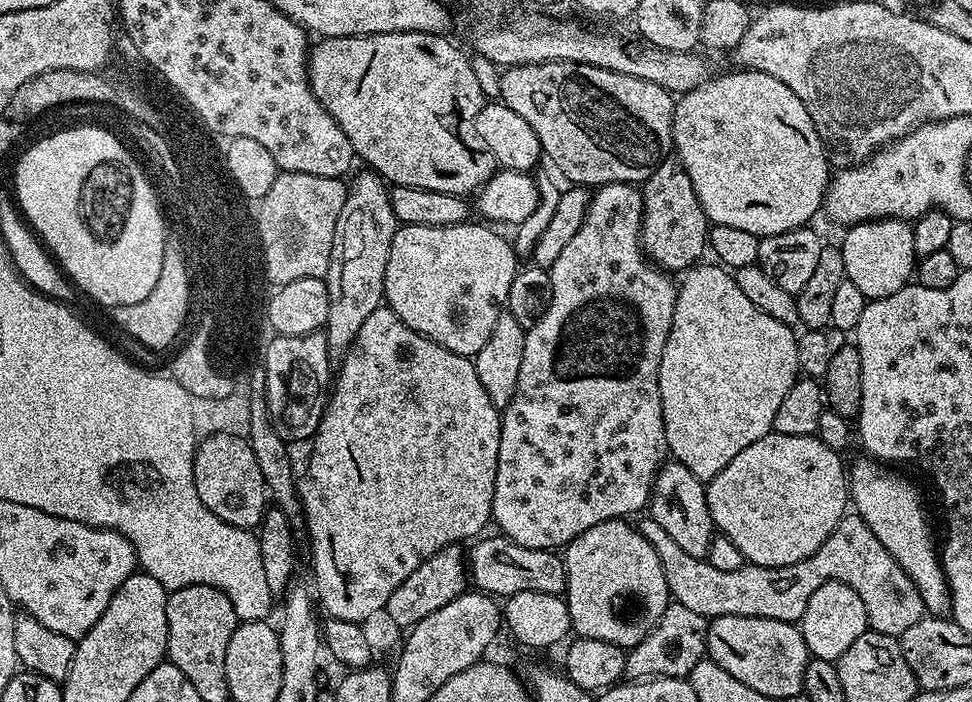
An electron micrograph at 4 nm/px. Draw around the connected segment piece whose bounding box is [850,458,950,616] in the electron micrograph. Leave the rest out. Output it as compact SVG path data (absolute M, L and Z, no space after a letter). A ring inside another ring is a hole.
M863 458L850 468L850 504L855 515L860 516L874 530L874 536L890 550L890 554L910 574L918 594L922 594L925 609L931 615L944 616L950 608L948 580L944 576L938 540L932 537L928 525L928 512L920 492L904 476L895 476L893 469L881 466L871 458Z

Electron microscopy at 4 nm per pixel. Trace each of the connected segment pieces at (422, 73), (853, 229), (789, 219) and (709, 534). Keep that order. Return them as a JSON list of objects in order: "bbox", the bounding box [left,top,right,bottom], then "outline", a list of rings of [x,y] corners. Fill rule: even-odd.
[{"bbox":[308,32,498,198],"outline":[[[391,32],[390,34],[370,34],[369,36],[347,36],[346,38],[330,38],[329,36],[317,39],[311,45],[308,58],[308,87],[322,102],[322,106],[332,115],[334,120],[342,126],[346,138],[350,138],[350,146],[357,157],[365,160],[367,167],[384,177],[389,185],[414,186],[422,190],[438,190],[442,194],[454,194],[465,198],[479,193],[480,187],[488,181],[498,165],[494,154],[490,154],[482,134],[476,129],[478,110],[486,103],[482,86],[478,86],[478,77],[474,75],[472,61],[456,44],[448,41],[449,37],[435,32]]]},{"bbox":[839,220,917,301],"outline":[[[867,220],[861,224],[851,225],[844,236],[844,244],[839,245],[844,263],[844,275],[858,290],[862,290],[865,301],[877,300],[878,298],[890,298],[890,294],[898,294],[913,279],[917,255],[914,250],[914,234],[912,224],[906,220]]]},{"bbox":[672,70,830,236],"outline":[[[735,70],[728,72],[725,76],[713,75],[711,78],[699,84],[694,90],[683,93],[675,101],[672,110],[672,147],[674,149],[675,159],[690,174],[690,182],[694,186],[694,194],[698,194],[698,202],[702,210],[708,216],[712,224],[721,224],[722,226],[735,226],[738,230],[750,230],[750,234],[755,236],[769,236],[770,234],[782,234],[786,230],[805,227],[808,220],[817,211],[821,211],[824,202],[824,193],[828,190],[830,179],[830,156],[824,146],[824,140],[818,134],[806,106],[778,78],[770,78],[770,74],[753,72],[751,70]]]},{"bbox":[648,460,716,559],"outline":[[[673,460],[661,465],[649,496],[648,514],[686,554],[700,559],[707,557],[709,546],[716,535],[707,487],[686,466]]]}]

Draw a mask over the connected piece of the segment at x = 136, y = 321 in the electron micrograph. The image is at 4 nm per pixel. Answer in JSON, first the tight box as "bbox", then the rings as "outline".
{"bbox":[111,244,190,348],"outline":[[[176,244],[166,246],[162,254],[162,274],[158,274],[158,283],[154,290],[142,298],[142,302],[134,302],[130,306],[118,306],[111,309],[112,320],[132,340],[137,340],[144,348],[168,348],[176,340],[176,335],[184,328],[184,323],[190,319],[189,310],[185,307],[187,303],[187,280],[185,279],[184,263],[181,259],[181,251]]]}

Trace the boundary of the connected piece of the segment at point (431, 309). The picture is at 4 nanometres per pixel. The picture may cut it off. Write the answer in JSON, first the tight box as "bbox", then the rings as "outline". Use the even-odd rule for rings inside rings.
{"bbox":[384,223,518,358],"outline":[[[479,223],[454,226],[406,224],[397,227],[394,242],[390,246],[390,262],[386,262],[384,283],[387,307],[392,308],[394,314],[398,314],[398,318],[402,318],[406,326],[410,326],[410,330],[446,346],[446,350],[454,354],[469,358],[475,357],[476,352],[486,346],[486,338],[490,338],[490,330],[494,330],[498,314],[507,305],[510,282],[514,282],[518,271],[518,257],[511,243],[507,239],[503,240],[495,232],[495,227]]]}

